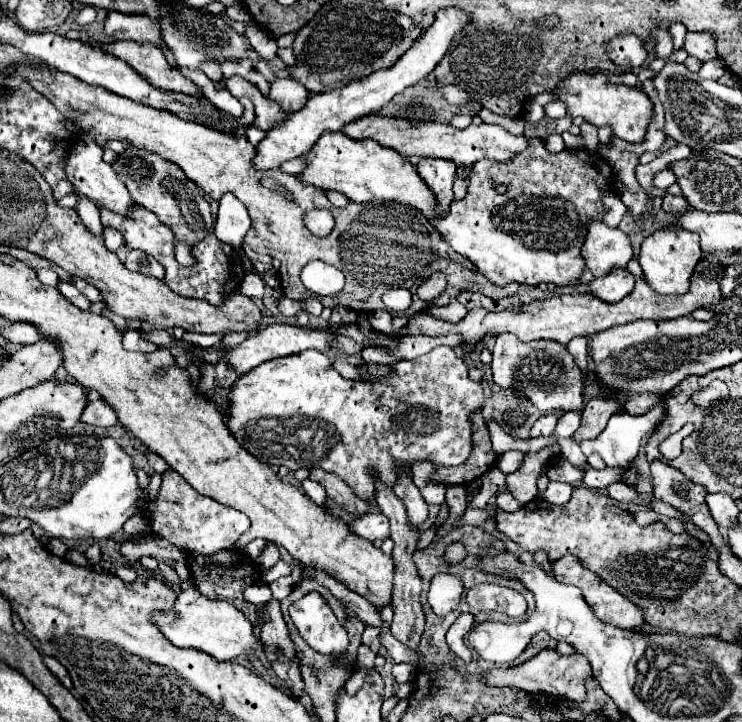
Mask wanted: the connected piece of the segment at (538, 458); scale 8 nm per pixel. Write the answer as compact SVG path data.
M541 450L541 452L533 452L533 454L525 454L523 464L513 472L507 474L507 490L521 502L527 504L537 496L537 478L539 472L547 466L547 462L555 456L555 450Z

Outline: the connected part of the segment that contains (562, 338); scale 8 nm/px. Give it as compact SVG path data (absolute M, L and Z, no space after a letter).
M632 259L627 264L627 270L635 276L635 287L633 292L619 300L619 302L603 302L601 298L593 296L593 294L561 294L561 296L551 296L545 300L531 300L527 304L521 304L517 312L513 310L503 310L503 312L487 312L485 308L473 308L469 310L469 314L457 322L457 324L449 324L445 320L439 320L435 316L431 316L427 310L425 314L419 312L413 318L409 318L405 330L395 332L395 336L407 336L407 334L423 334L423 336L447 336L447 334L457 334L461 336L461 346L467 352L473 352L485 336L501 336L511 332L513 336L517 336L521 342L531 342L531 340L557 340L561 344L569 344L569 340L581 336L581 338L589 338L597 332L603 332L607 328L619 326L619 324L627 324L633 320L671 320L671 318L679 318L679 316L687 316L697 308L703 306L711 306L717 304L721 298L719 292L719 282L723 276L723 266L715 264L709 266L709 260L701 260L699 268L695 268L695 276L691 276L691 292L687 292L687 296L659 296L657 292L651 292L651 286L643 280L642 270L639 262Z

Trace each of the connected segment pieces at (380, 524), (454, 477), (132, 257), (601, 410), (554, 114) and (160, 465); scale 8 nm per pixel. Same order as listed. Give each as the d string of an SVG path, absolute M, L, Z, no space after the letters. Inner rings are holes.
M367 512L363 516L357 516L353 520L345 520L347 528L365 540L385 540L389 538L389 524L387 524L387 516L383 516L381 512Z
M481 410L471 414L471 424L473 424L473 450L471 450L471 456L467 458L467 462L463 462L459 468L435 466L431 482L445 484L445 486L449 486L449 484L465 484L467 486L469 482L481 478L485 472L489 472L495 466L497 456L491 448L489 430L485 426Z
M131 250L131 252L127 254L125 266L127 266L129 270L141 272L141 274L145 274L145 276L153 276L153 278L157 278L157 280L163 280L163 278L165 278L165 268L163 268L153 256L147 256L145 252L135 252L135 250Z
M591 398L581 414L581 426L573 434L573 440L579 444L583 440L597 438L603 428L607 426L607 420L617 412L617 408L623 406L623 400L619 398Z
M553 100L545 104L545 116L549 118L563 118L565 116L565 104L561 100Z
M147 450L147 460L149 460L151 468L153 468L155 472L159 472L159 474L163 474L163 472L167 472L167 470L169 470L167 462L165 462L159 454L155 454L155 452L151 452L151 450Z

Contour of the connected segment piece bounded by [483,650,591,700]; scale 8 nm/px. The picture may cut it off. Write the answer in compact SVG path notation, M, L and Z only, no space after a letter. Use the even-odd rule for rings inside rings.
M543 650L539 652L539 656L527 660L521 666L513 666L513 668L493 668L483 682L493 684L493 686L511 686L511 688L523 688L527 692L543 692L543 694L551 694L551 696L561 696L561 698L569 698L569 700L583 700L585 696L585 688L583 688L583 680L587 680L587 676L591 676L591 666L587 666L587 660L583 660L583 656L575 654L575 656L561 656L555 650Z

